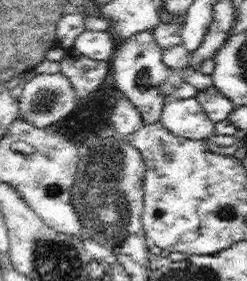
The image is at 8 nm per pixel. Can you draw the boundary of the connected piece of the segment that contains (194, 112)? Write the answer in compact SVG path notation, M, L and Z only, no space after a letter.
M180 99L164 103L158 123L170 133L184 139L202 141L204 137L214 135L214 123L206 117L196 99Z

